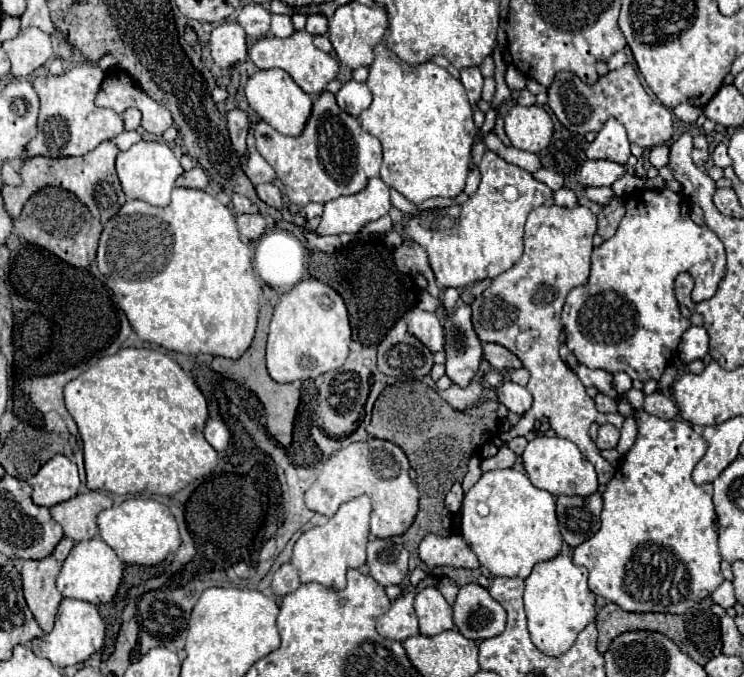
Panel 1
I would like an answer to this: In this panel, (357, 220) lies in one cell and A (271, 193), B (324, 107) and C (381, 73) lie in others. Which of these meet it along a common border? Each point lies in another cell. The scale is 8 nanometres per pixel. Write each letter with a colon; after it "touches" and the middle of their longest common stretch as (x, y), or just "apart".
A: apart
B: touches (353, 193)
C: touches (384, 182)

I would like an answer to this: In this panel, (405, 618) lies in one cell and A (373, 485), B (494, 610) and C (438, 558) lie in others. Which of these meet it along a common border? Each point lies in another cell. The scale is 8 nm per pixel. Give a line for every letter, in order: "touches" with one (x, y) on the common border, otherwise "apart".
A: apart
B: apart
C: apart

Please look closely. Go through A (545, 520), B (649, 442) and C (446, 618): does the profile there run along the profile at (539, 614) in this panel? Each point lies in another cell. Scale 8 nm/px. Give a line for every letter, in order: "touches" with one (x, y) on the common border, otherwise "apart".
A: touches (539, 563)
B: touches (587, 574)
C: apart

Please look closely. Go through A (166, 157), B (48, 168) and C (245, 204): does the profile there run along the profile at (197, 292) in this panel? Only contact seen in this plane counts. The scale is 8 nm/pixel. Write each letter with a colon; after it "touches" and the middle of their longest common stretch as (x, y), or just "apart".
A: touches (151, 203)
B: touches (115, 213)
C: touches (230, 205)

